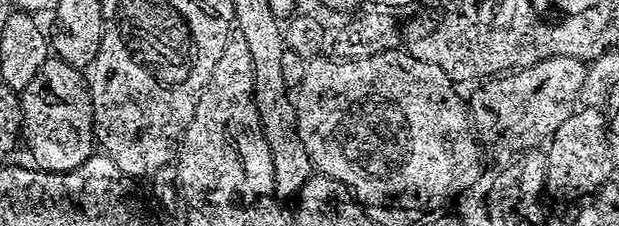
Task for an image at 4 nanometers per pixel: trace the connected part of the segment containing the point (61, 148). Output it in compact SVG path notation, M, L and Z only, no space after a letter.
M50 56L38 68L34 80L26 84L24 90L19 91L24 117L22 142L32 153L35 169L47 170L50 174L70 172L74 168L91 158L94 153L94 135L92 132L92 97L88 91L85 75L77 67L66 64L61 58Z

